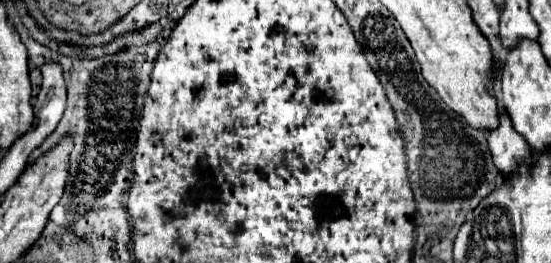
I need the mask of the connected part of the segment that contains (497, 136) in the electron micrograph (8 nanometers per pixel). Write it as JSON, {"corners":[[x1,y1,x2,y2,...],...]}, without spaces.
{"corners":[[499,109,499,127,487,131,487,143,493,155,493,163,501,173,513,173,521,161,529,159,529,145,521,133,511,125,505,109]]}

